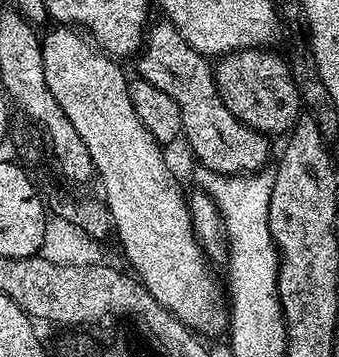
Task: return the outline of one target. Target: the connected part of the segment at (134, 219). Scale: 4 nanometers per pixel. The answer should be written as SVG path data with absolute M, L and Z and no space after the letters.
M53 26L49 33L44 33L41 54L47 90L51 90L55 102L59 102L71 126L75 126L75 134L87 146L96 179L101 179L105 191L103 203L109 209L112 231L115 236L117 232L132 275L159 306L179 318L190 332L202 337L217 336L220 332L222 335L227 328L222 285L217 285L209 269L211 261L197 240L186 193L181 193L161 153L162 145L139 122L139 114L131 106L129 80L117 65L120 63L73 26Z

